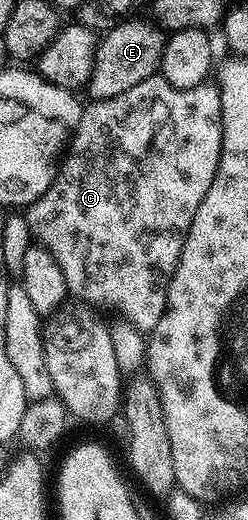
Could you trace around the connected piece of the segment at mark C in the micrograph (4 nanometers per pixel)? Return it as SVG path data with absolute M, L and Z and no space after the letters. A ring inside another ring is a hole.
M156 76L141 80L141 84L133 84L133 88L129 88L129 92L121 92L121 96L113 96L100 102L92 101L91 106L88 105L84 109L75 133L71 136L69 153L62 159L55 183L25 210L32 239L38 240L53 251L55 259L61 264L61 272L65 272L68 295L82 302L89 302L96 308L113 306L119 309L116 311L120 315L130 319L136 328L144 332L150 332L157 324L157 320L161 320L167 307L169 280L177 268L177 260L181 260L181 248L185 244L189 224L193 224L193 216L197 216L197 207L201 200L205 200L205 192L209 192L213 176L217 176L217 164L223 151L221 96L222 92L218 85L211 80L197 84L197 88L182 90L173 88L173 84L169 84L162 76Z

